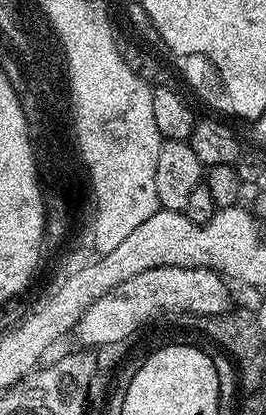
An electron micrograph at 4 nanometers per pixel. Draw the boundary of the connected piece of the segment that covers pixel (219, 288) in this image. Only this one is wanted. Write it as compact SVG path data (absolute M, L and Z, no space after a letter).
M162 266L149 268L125 284L117 284L101 300L89 304L75 325L74 337L79 337L78 345L83 348L95 346L115 346L142 328L143 322L162 319L165 312L180 310L201 310L221 315L230 302L231 286L222 274L207 270L204 266Z

